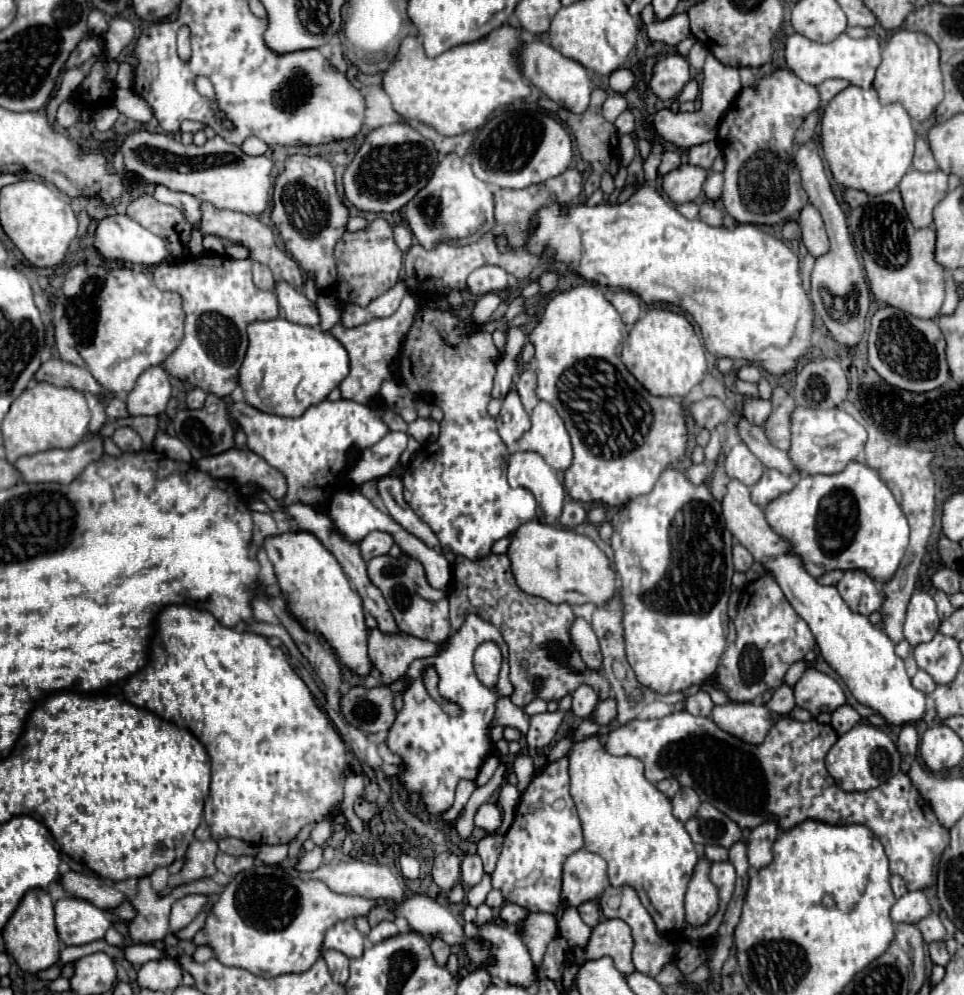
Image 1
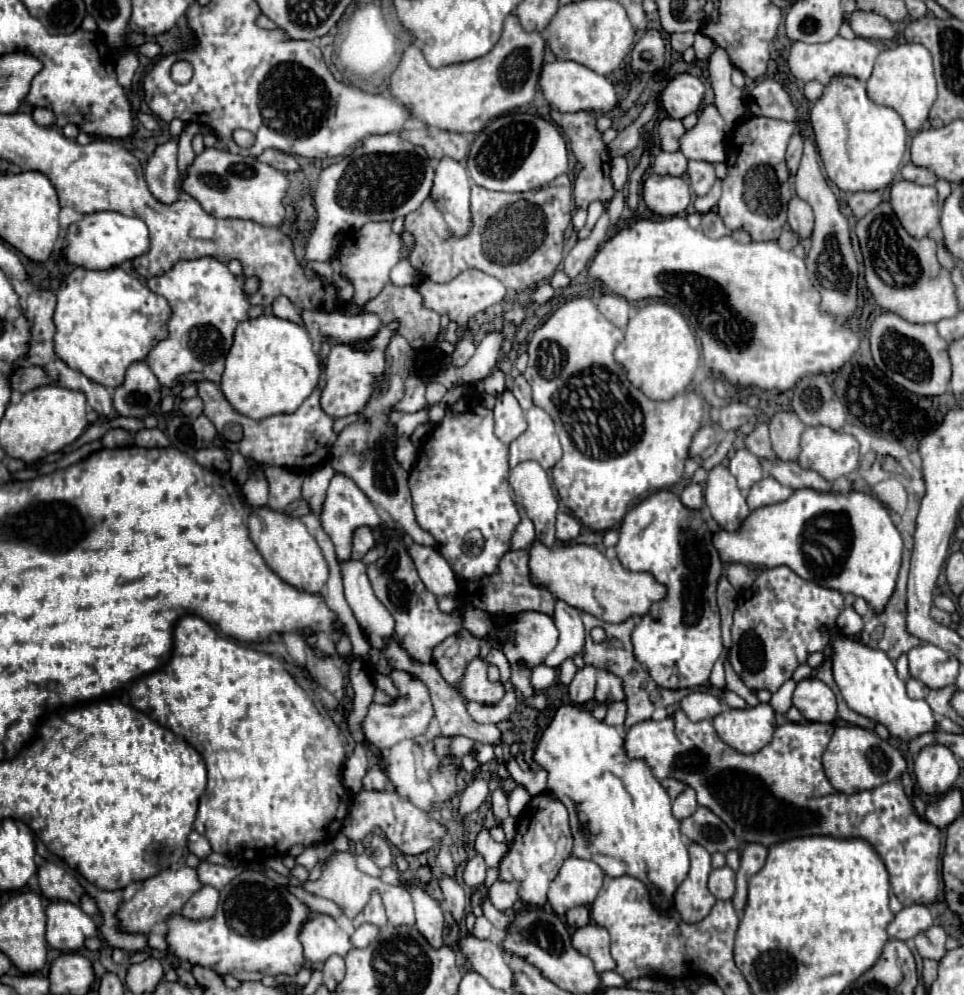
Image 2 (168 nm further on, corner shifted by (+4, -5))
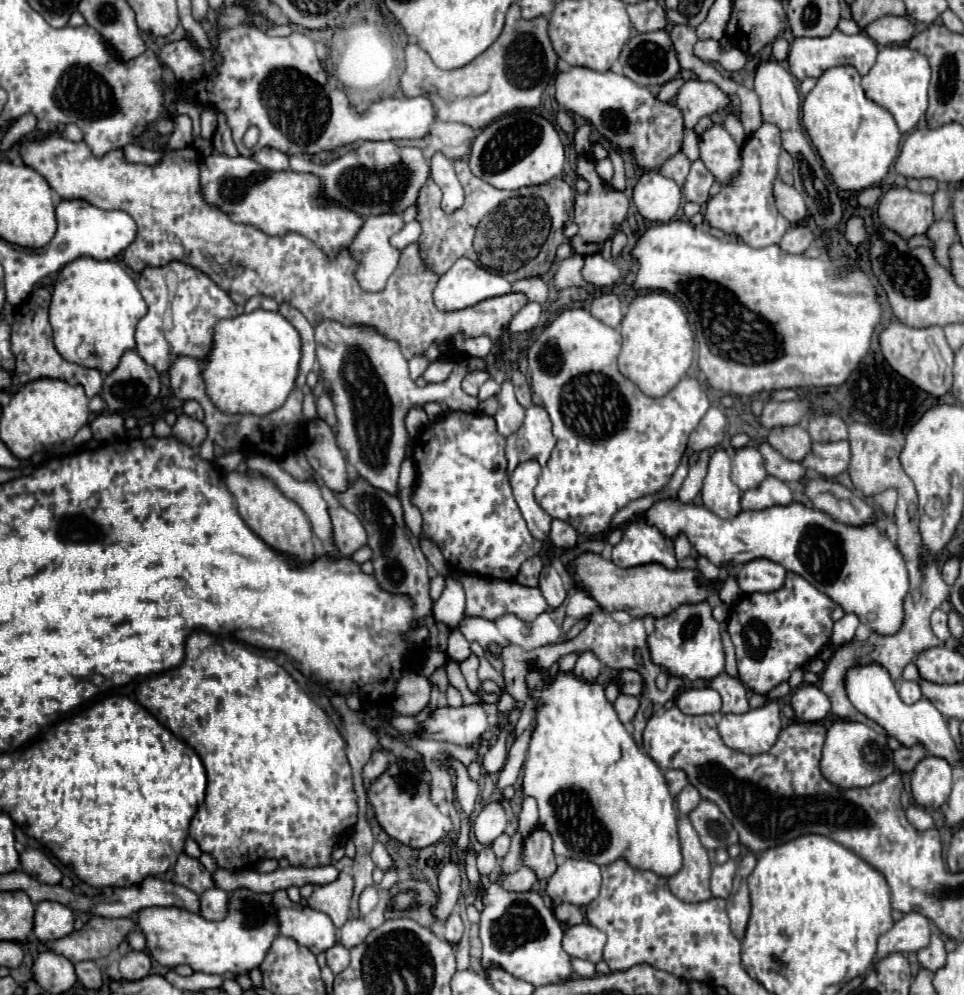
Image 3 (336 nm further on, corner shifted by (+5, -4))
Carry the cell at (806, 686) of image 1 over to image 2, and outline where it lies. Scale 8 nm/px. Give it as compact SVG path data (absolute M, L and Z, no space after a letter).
M805 678L793 692L793 706L809 722L833 722L837 718L837 700L833 690L817 678Z

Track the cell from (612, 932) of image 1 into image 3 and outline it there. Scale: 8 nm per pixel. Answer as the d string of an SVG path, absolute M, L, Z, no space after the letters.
M588 923L568 927L562 939L562 947L570 957L580 957L592 963L598 963L602 959L604 943L606 943L606 933Z

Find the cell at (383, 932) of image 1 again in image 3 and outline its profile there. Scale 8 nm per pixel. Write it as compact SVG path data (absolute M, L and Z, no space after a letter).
M348 919L348 921L342 925L340 933L342 933L340 943L342 943L346 949L352 949L352 947L360 945L360 943L366 939L366 935L370 933L370 929L368 929L368 925L366 925L362 919Z

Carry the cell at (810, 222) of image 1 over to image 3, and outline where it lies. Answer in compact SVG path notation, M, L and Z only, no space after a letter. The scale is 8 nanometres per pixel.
M776 179L772 193L774 193L774 199L776 199L776 209L790 223L798 223L808 215L808 207L806 207L804 197L792 185L786 185L780 179Z

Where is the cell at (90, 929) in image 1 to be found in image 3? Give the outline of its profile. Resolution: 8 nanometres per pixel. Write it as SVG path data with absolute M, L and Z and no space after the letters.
M40 901L34 907L34 935L40 941L54 941L74 931L74 913L56 901Z

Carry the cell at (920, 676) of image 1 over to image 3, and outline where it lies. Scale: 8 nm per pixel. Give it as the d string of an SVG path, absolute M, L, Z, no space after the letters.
M902 681L898 693L900 693L900 699L902 699L904 703L908 703L908 705L910 705L910 703L916 703L916 701L922 699L920 687L918 687L914 681Z

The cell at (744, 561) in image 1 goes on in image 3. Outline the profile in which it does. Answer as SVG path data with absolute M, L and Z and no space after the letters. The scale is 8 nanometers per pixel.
M754 559L738 569L736 581L744 593L772 593L786 581L786 569L768 559Z

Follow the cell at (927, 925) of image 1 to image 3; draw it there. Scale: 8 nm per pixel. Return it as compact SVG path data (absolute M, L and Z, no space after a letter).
M932 935L930 945L918 951L918 961L922 967L930 971L938 971L946 965L946 949L944 949L944 941L940 935Z

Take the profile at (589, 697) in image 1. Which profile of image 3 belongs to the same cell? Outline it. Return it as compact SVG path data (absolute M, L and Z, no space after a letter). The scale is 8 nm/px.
M592 651L580 653L580 657L576 661L576 667L574 667L574 673L578 677L582 677L584 681L594 681L600 675L600 671L602 671L602 663Z

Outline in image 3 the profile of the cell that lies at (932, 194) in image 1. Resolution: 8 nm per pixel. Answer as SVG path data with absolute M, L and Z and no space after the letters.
M892 187L878 203L878 219L904 239L922 235L934 223L932 195L910 191L908 187Z

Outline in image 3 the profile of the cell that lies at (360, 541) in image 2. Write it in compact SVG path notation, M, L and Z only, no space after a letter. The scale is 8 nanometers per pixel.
M328 507L332 519L332 537L340 555L350 557L356 549L366 545L366 531L360 519L344 507Z

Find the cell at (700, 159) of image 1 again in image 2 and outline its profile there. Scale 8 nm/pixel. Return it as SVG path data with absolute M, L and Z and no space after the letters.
M689 160L687 166L687 176L691 182L691 188L697 196L705 196L713 182L715 182L715 168L711 162L699 162L699 160Z

